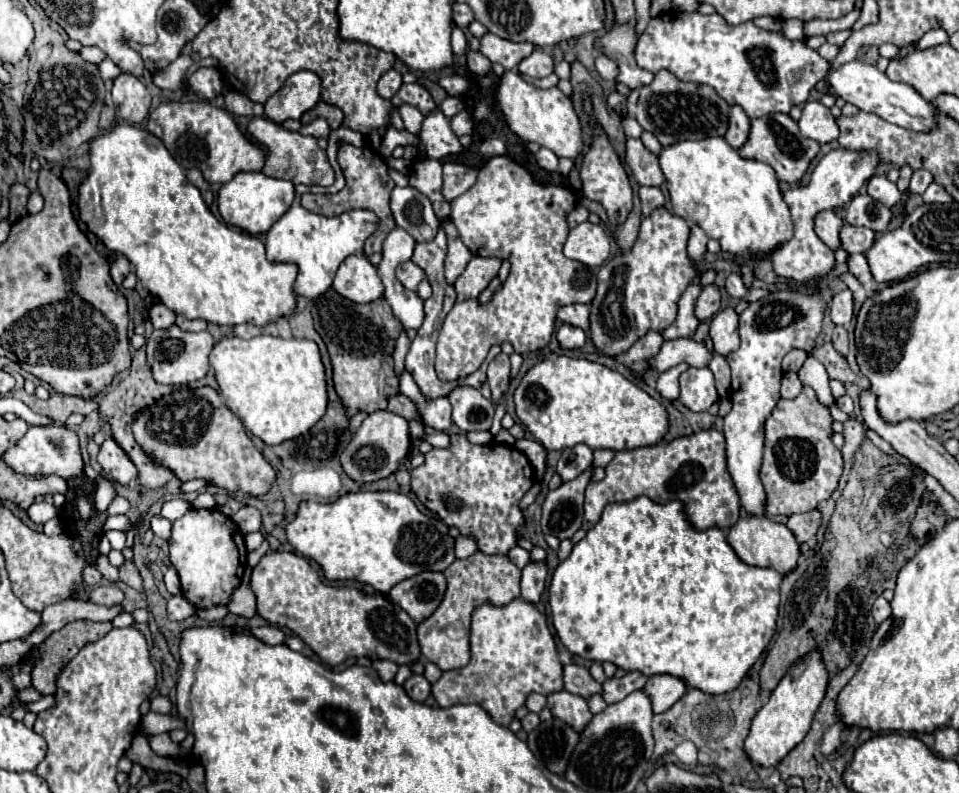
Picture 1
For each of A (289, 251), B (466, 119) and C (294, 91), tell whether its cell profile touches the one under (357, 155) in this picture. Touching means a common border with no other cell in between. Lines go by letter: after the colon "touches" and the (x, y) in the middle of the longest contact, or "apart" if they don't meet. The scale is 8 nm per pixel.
A: touches (347, 211)
B: apart
C: apart

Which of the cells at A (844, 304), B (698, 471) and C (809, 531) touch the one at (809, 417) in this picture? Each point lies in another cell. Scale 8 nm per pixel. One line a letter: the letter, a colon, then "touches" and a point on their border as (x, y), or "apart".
A: apart
B: apart
C: touches (802, 512)

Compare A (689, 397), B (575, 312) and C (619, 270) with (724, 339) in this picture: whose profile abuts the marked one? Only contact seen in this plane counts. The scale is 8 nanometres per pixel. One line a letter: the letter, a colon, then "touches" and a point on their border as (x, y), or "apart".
A: apart
B: apart
C: apart

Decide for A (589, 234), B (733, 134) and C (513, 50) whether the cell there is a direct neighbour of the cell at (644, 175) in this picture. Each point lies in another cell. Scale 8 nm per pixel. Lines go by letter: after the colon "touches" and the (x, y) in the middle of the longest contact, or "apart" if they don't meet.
A: apart
B: apart
C: apart

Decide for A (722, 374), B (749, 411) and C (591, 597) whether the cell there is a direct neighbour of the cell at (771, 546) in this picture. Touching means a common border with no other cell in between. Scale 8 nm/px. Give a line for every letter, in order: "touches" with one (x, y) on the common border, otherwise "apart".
A: apart
B: touches (756, 514)
C: touches (745, 562)

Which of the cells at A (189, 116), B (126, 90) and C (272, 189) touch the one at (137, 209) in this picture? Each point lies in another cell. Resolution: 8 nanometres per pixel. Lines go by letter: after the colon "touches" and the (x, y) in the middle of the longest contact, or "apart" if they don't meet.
A: touches (165, 147)
B: touches (130, 123)
C: touches (240, 229)

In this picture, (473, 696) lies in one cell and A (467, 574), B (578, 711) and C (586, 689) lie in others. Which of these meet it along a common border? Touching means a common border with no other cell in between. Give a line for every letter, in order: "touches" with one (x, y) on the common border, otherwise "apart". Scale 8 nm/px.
A: touches (470, 628)
B: touches (555, 691)
C: touches (562, 675)

